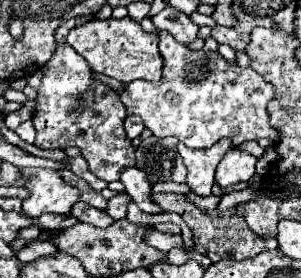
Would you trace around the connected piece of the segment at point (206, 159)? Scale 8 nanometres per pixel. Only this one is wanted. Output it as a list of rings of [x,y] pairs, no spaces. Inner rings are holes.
[[[219,141],[209,149],[189,149],[187,145],[179,143],[179,155],[183,157],[183,163],[189,171],[187,185],[193,193],[199,197],[209,197],[211,187],[215,183],[215,167],[225,157],[225,153],[231,149],[231,141]]]

